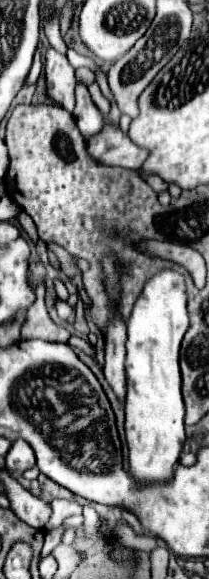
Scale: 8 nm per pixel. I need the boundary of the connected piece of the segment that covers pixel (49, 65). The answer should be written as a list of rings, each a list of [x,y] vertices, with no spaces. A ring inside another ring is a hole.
[[[54,47],[46,49],[46,61],[44,61],[44,73],[48,81],[48,95],[68,109],[70,113],[74,111],[74,87],[76,87],[76,77],[74,69],[68,63],[66,55],[58,53]]]

